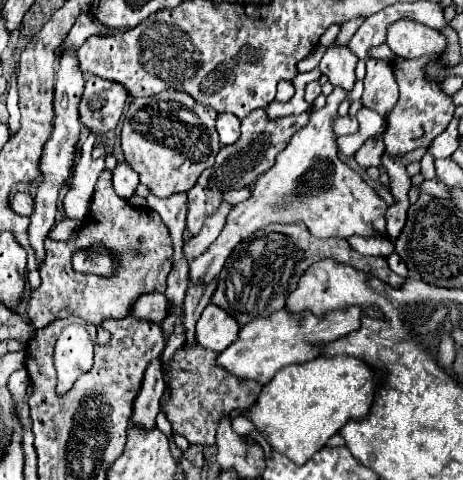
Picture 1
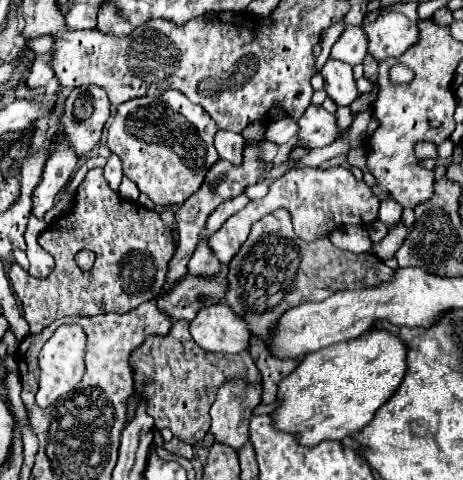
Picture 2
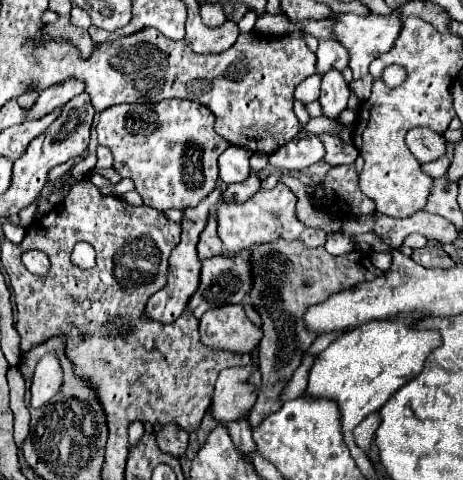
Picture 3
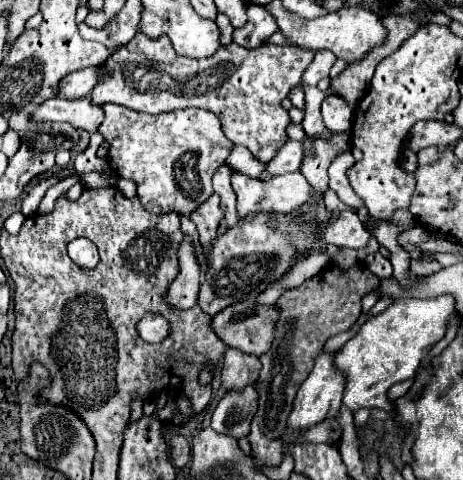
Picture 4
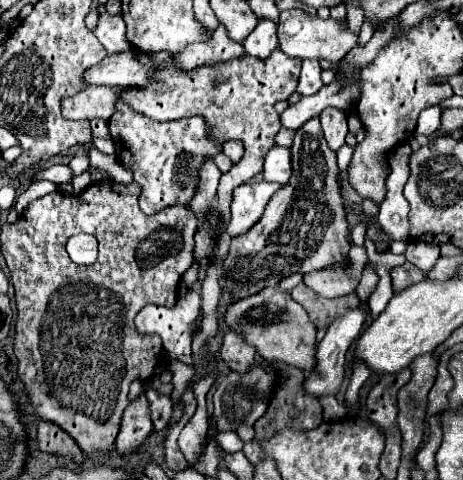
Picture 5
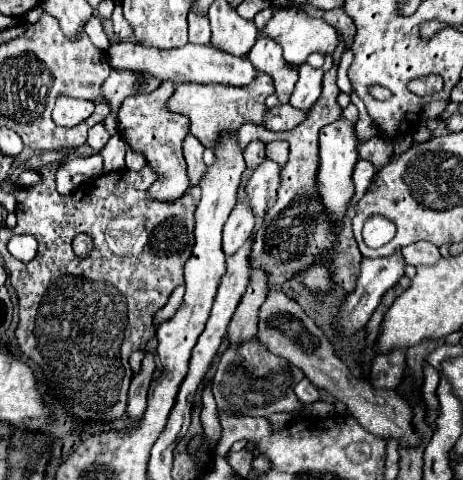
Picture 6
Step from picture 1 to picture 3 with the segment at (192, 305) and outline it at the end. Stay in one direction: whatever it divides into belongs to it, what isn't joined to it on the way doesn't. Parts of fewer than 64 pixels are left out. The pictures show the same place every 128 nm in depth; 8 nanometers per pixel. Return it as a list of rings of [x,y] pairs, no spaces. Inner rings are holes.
[[[210,216],[204,232],[200,234],[198,258],[200,258],[200,260],[206,260],[206,258],[220,256],[220,254],[224,254],[224,246],[220,244],[220,238],[218,238],[218,234],[216,234],[216,218]]]

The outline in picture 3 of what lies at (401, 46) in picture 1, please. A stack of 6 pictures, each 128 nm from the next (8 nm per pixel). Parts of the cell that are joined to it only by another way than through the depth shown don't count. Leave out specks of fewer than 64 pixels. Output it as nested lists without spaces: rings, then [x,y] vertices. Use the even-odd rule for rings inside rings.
[[[394,10],[390,16],[378,16],[378,14],[370,14],[366,18],[358,16],[358,14],[336,14],[336,24],[334,24],[334,38],[340,40],[348,52],[352,52],[352,60],[350,60],[350,68],[354,72],[353,80],[362,78],[368,74],[368,66],[374,58],[378,58],[380,54],[386,54],[394,48],[394,42],[398,40],[402,32],[402,16],[398,10]]]

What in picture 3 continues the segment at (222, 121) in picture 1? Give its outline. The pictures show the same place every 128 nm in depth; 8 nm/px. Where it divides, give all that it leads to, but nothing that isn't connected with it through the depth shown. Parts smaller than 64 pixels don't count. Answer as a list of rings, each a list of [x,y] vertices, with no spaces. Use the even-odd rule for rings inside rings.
[[[230,144],[218,158],[220,164],[220,180],[224,184],[242,182],[248,176],[248,160],[252,152],[238,144]]]

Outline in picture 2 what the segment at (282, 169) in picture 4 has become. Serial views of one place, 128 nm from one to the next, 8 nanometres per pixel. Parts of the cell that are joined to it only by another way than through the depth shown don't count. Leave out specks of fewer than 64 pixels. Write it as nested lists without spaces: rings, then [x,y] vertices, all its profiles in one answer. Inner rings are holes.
[[[310,104],[302,114],[300,130],[296,134],[296,146],[316,150],[338,138],[340,128],[336,124],[336,116],[326,112],[320,104]]]

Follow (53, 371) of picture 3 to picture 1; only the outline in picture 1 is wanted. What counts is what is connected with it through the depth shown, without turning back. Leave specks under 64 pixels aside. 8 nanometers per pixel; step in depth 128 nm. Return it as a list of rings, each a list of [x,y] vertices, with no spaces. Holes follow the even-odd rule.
[[[70,324],[62,330],[56,342],[56,372],[58,372],[58,386],[56,392],[64,396],[72,388],[72,384],[92,368],[92,340],[84,326]]]

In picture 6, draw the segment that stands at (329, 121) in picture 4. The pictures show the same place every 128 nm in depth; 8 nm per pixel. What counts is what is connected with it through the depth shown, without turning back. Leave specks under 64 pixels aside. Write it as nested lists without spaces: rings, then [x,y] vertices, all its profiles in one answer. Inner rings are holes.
[[[352,103],[348,104],[340,116],[340,120],[324,126],[320,130],[320,172],[318,172],[318,180],[320,180],[320,198],[322,204],[328,212],[328,216],[334,222],[340,222],[342,216],[346,214],[348,206],[350,206],[350,198],[354,196],[354,184],[352,184],[352,170],[354,164],[358,160],[358,152],[356,152],[356,132],[354,132],[354,124],[358,121],[358,110]]]

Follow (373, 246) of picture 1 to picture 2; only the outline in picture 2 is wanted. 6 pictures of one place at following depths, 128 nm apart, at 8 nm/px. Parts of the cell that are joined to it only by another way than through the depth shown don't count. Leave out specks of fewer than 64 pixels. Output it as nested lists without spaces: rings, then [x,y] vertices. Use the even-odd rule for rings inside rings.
[[[342,226],[336,228],[330,234],[330,240],[342,248],[342,250],[350,250],[350,252],[370,252],[374,242],[368,236],[366,226]]]

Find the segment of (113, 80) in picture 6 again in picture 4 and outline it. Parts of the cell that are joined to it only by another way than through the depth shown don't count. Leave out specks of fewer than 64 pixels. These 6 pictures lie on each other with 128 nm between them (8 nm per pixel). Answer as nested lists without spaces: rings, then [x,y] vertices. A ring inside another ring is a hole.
[[[56,96],[38,104],[32,120],[60,120],[60,122],[70,122],[78,130],[88,130],[90,134],[96,132],[100,120],[102,120],[102,108],[92,106],[90,98],[80,98],[68,100],[63,96]],[[88,104],[88,108],[86,108]]]

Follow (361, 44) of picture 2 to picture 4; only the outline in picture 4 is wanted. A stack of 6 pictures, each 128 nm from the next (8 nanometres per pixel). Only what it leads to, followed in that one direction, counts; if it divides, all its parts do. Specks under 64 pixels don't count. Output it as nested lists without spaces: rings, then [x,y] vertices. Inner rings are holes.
[[[318,50],[312,64],[304,72],[304,82],[310,84],[310,86],[316,86],[320,80],[328,78],[330,68],[334,66],[334,62],[336,62],[336,54],[328,52],[328,50]]]

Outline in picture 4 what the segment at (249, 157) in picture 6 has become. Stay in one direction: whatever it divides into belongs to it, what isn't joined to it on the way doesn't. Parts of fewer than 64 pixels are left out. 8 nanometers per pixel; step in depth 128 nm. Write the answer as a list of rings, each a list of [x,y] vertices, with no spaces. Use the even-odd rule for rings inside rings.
[[[138,32],[138,36],[136,36],[136,38],[132,38],[132,40],[130,40],[128,44],[124,44],[124,46],[118,46],[118,50],[116,50],[116,52],[112,52],[112,54],[110,54],[110,58],[108,58],[108,60],[104,62],[104,66],[100,68],[100,82],[98,82],[98,84],[96,84],[96,88],[94,88],[92,92],[90,92],[90,100],[92,100],[92,104],[96,104],[96,106],[102,106],[102,104],[106,104],[106,102],[112,102],[112,104],[120,104],[120,106],[126,106],[126,108],[132,108],[132,110],[138,110],[138,112],[148,112],[148,114],[160,114],[160,112],[170,112],[172,108],[188,108],[188,106],[198,106],[198,108],[206,108],[206,110],[210,110],[210,112],[214,112],[214,114],[216,114],[216,116],[220,118],[220,122],[222,122],[222,132],[226,134],[226,138],[228,138],[230,142],[234,142],[234,144],[242,144],[242,146],[246,146],[246,148],[248,148],[248,150],[250,150],[250,152],[252,152],[252,154],[254,154],[254,156],[256,156],[258,160],[262,160],[262,162],[268,162],[268,160],[272,160],[272,158],[276,156],[276,152],[278,152],[278,150],[280,150],[280,148],[282,148],[282,146],[284,146],[284,144],[288,142],[288,134],[286,134],[286,128],[288,128],[288,124],[290,124],[290,116],[288,116],[288,112],[286,112],[286,110],[284,110],[284,108],[280,106],[280,102],[282,102],[282,100],[284,100],[284,98],[286,98],[286,96],[290,94],[290,90],[292,90],[294,86],[301,86],[303,88],[305,93],[305,101],[306,101],[306,92],[318,92],[318,104],[320,104],[320,114],[321,114],[321,103],[326,97],[326,93],[318,90],[318,88],[315,86],[308,86],[304,84],[304,82],[302,82],[302,74],[306,72],[306,68],[308,68],[308,64],[312,62],[312,56],[314,56],[314,52],[310,52],[310,50],[304,50],[304,48],[296,48],[296,46],[263,44],[258,48],[244,48],[244,46],[238,46],[238,44],[234,44],[234,42],[232,42],[232,44],[228,44],[228,46],[222,46],[222,48],[220,48],[220,50],[218,50],[218,52],[216,52],[214,56],[210,56],[210,58],[200,58],[200,60],[192,60],[192,58],[184,58],[184,56],[178,56],[178,54],[176,54],[176,50],[172,48],[172,42],[170,42],[170,38],[168,38],[168,36],[160,36],[160,38],[150,38],[150,36],[146,36],[146,34],[142,34],[142,32]]]

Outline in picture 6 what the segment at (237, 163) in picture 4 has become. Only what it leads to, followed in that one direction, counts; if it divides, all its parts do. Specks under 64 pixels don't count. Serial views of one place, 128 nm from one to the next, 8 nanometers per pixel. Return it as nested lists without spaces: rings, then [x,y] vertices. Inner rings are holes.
[[[332,66],[330,72],[324,74],[322,82],[322,96],[310,110],[304,124],[296,126],[292,132],[274,132],[265,129],[261,125],[248,122],[237,132],[238,144],[244,150],[252,141],[262,140],[268,143],[274,140],[286,140],[290,144],[290,158],[286,162],[286,170],[282,170],[282,186],[278,190],[278,200],[274,206],[266,210],[264,222],[256,228],[252,236],[252,250],[250,250],[250,266],[252,270],[262,268],[268,278],[268,288],[288,282],[300,272],[308,270],[320,256],[326,256],[330,262],[330,278],[336,286],[340,286],[344,292],[354,292],[358,274],[360,274],[360,260],[362,254],[358,250],[358,244],[352,236],[352,224],[350,218],[344,216],[340,224],[334,224],[328,220],[328,214],[324,212],[324,206],[320,204],[318,196],[318,166],[320,166],[320,148],[318,148],[318,132],[322,126],[334,122],[340,118],[342,110],[336,104],[336,96],[340,94],[336,86],[336,66]]]

